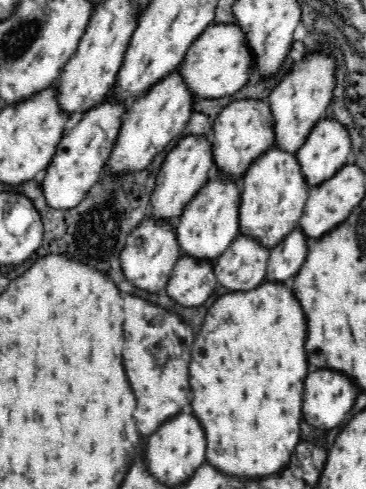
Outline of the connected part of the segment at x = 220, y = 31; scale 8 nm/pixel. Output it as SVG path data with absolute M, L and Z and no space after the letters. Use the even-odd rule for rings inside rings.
M236 24L207 26L187 48L183 61L177 65L177 74L194 100L213 101L234 95L253 75L253 58L243 32Z

